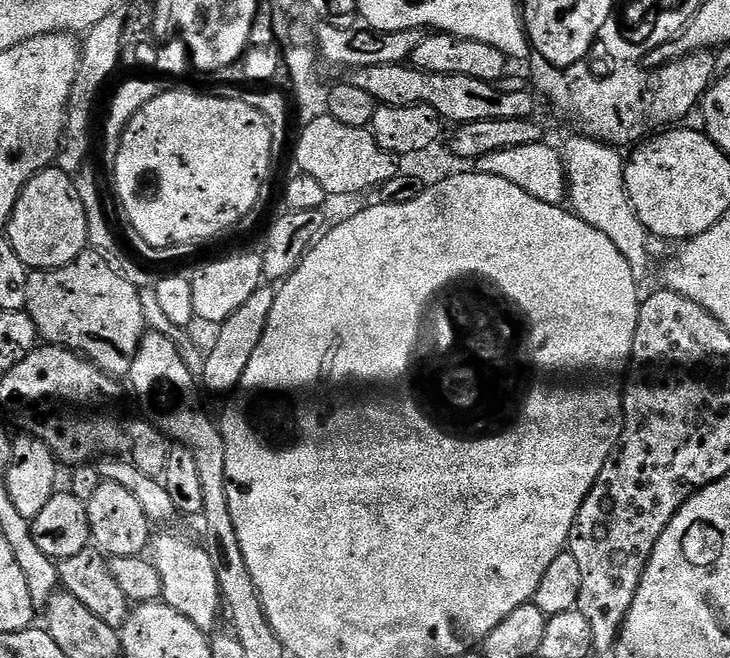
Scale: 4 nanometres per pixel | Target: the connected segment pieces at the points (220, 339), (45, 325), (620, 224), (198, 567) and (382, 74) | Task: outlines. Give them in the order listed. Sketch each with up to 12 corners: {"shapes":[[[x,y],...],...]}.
{"shapes":[[[261,283],[219,325],[202,384],[235,393],[277,289]],[[85,250],[32,270],[37,337],[127,377],[140,288]],[[587,134],[562,147],[571,211],[602,230],[634,274],[650,265],[626,160]],[[176,532],[150,544],[160,595],[205,634],[222,601],[207,547]],[[408,62],[353,68],[377,105],[425,104],[452,126],[527,120],[537,97]]]}

